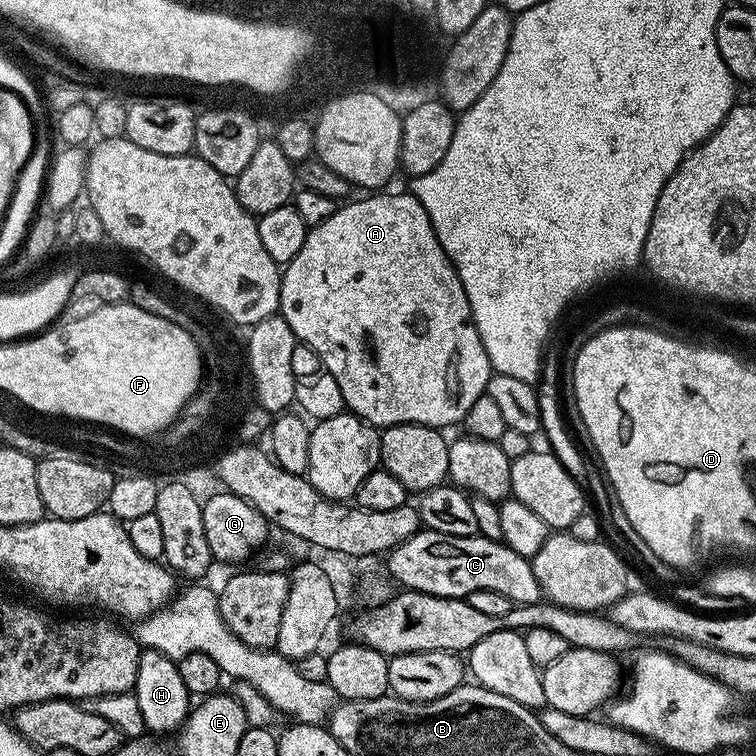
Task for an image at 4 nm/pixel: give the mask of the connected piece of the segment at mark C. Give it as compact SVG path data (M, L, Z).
M424 528L387 553L386 560L389 574L404 590L460 600L475 592L497 592L510 598L513 605L538 604L542 600L542 589L538 578L534 578L531 559L514 554L501 541L479 534L455 536Z

